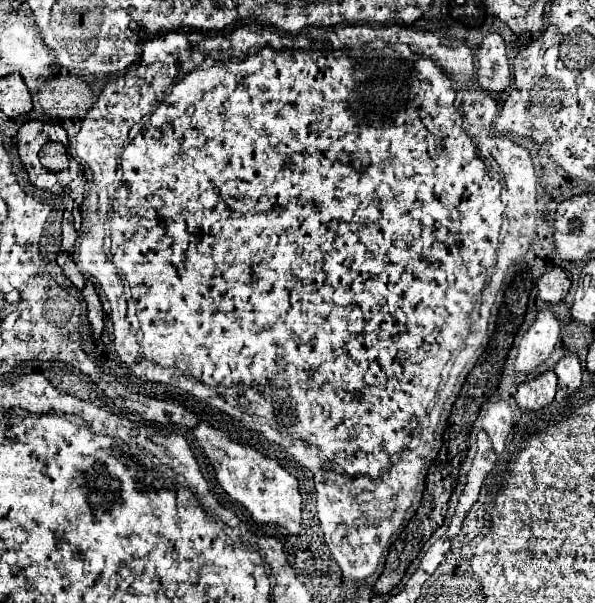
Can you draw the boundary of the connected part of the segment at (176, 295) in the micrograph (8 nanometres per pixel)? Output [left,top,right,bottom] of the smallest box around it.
[45,21,545,581]

